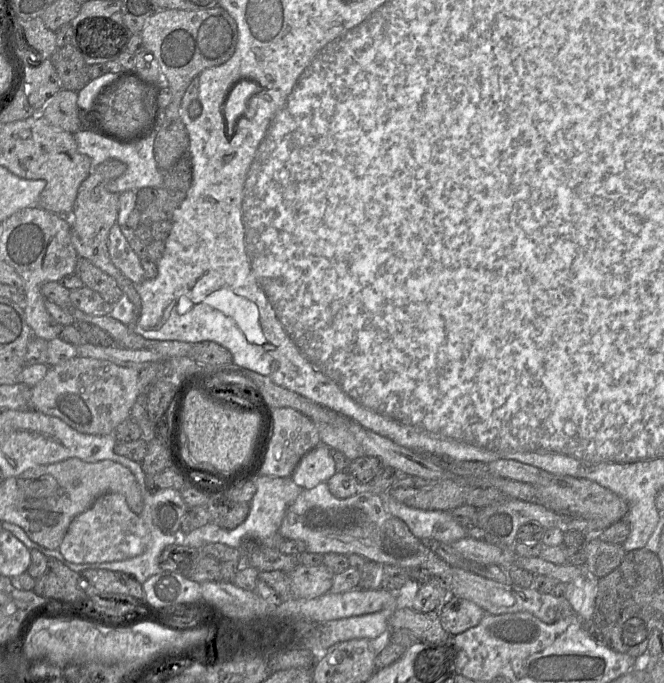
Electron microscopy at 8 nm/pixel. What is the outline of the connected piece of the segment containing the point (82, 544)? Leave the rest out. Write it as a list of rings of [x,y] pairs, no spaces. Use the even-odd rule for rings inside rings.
[[[107,493],[99,497],[85,512],[71,522],[59,551],[75,564],[122,561],[142,554],[151,540],[151,533],[142,517],[130,510],[120,493]]]

